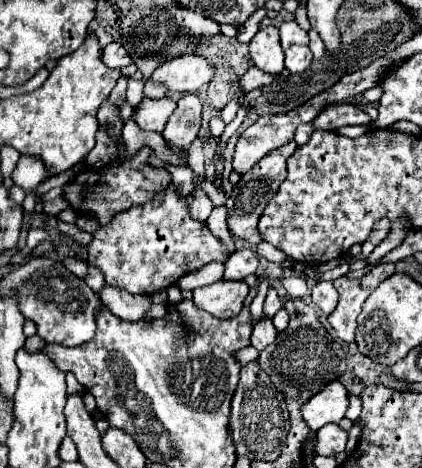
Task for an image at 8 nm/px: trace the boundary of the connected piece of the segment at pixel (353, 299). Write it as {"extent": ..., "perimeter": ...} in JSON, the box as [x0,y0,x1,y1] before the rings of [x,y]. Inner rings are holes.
{"extent":[328,263,394,343],"perimeter":[[[384,263],[374,267],[370,273],[366,273],[360,279],[340,277],[334,281],[334,287],[340,293],[340,301],[338,307],[328,315],[328,323],[334,327],[334,331],[342,341],[346,343],[354,341],[356,317],[360,315],[364,301],[392,273],[394,273],[394,263]]]}

